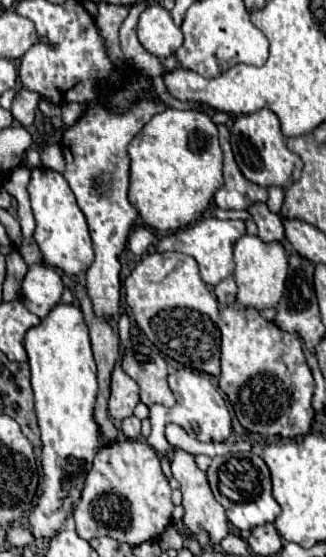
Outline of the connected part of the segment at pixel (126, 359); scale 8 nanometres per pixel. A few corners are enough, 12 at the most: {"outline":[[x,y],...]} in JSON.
{"outline":[[157,351],[123,353],[123,371],[145,405],[175,405]]}

